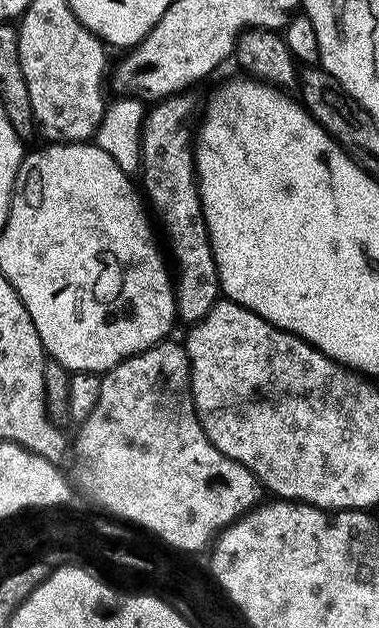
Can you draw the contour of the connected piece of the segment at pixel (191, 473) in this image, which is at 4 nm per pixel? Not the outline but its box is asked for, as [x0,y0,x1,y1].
[72,340,264,546]

